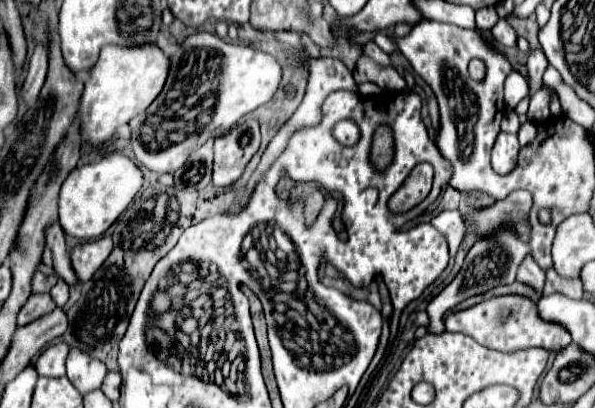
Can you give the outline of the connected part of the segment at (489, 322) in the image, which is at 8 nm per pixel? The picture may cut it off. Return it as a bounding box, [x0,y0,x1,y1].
[445,294,571,352]

